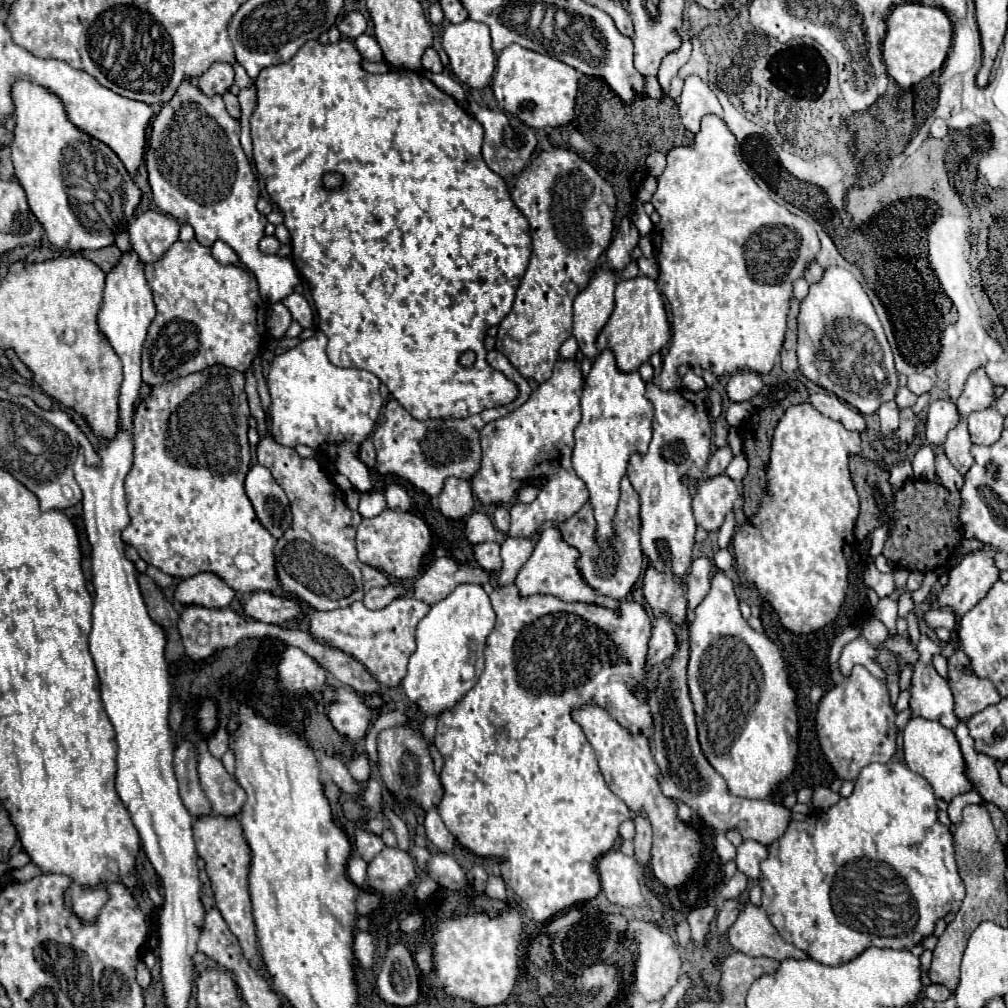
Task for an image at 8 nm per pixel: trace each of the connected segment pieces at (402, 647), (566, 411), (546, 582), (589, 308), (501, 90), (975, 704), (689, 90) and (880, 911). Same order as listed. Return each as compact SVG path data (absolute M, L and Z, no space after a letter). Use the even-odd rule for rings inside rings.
M397 598L383 610L367 610L363 602L353 602L347 608L337 608L331 612L317 612L301 602L305 620L309 622L311 632L333 644L335 648L353 654L381 684L397 686L407 674L409 656L415 652L415 626L421 618L427 616L429 604L417 598Z
M575 358L557 360L553 368L553 376L543 382L537 392L529 396L529 400L519 406L515 412L499 418L497 422L489 422L481 430L481 466L473 474L471 488L473 494L489 506L507 506L517 492L527 482L557 482L561 488L561 496L567 496L567 502L573 506L567 512L567 518L575 514L589 498L589 490L581 478L577 478L571 462L573 450L573 430L581 420L579 396L583 390L583 374L581 366ZM563 464L563 466L561 466ZM551 474L557 476L551 478ZM577 496L577 504L575 498Z
M545 528L541 532L541 538L535 544L535 550L531 554L531 558L525 562L525 566L519 570L515 584L519 586L521 596L533 596L533 594L549 594L549 596L557 596L565 602L595 602L613 610L619 610L619 600L613 598L603 598L597 596L579 576L579 570L575 568L575 560L577 560L579 552L569 546L557 528Z
M597 268L593 278L589 280L589 286L579 292L573 304L573 336L577 338L581 352L591 360L597 354L595 338L607 324L615 306L615 284L617 274L613 270Z
M519 44L507 46L497 60L491 88L497 104L531 128L563 126L573 118L577 96L577 70L557 58L531 52Z
M957 650L949 658L949 686L955 694L955 712L961 720L967 720L971 714L1001 700L989 680L981 680L975 674L965 674L965 668L969 668L969 660L961 650ZM989 690L993 690L993 696L983 696L985 692L989 694Z
M691 74L685 78L685 86L683 86L683 94L679 98L679 116L681 122L687 130L691 132L699 132L699 122L703 114L723 114L723 108L715 96L715 92L711 90L711 86L707 82L703 82L699 76Z
M897 756L887 762L887 764L879 764L873 762L869 766L865 766L855 782L855 790L849 798L841 798L835 806L831 806L827 812L815 812L811 814L807 820L803 822L791 822L787 832L769 846L769 856L767 860L761 862L761 878L759 878L759 886L763 890L761 896L761 904L771 920L771 924L777 928L777 932L781 934L781 938L789 944L795 944L797 948L801 948L807 956L811 956L813 960L821 962L827 966L839 966L849 960L853 960L855 956L859 956L865 948L869 946L879 946L879 948L907 948L911 950L915 944L919 944L925 936L933 934L933 926L939 918L943 918L947 912L957 912L963 898L965 898L965 886L957 874L957 866L955 866L955 850L953 850L953 838L947 826L943 826L937 820L937 804L935 804L935 796L933 790L929 786L929 782L925 778L921 778L919 774L911 772L905 762L901 762Z

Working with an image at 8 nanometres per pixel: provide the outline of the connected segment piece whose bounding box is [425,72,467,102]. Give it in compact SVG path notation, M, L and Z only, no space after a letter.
M425 72L425 76L427 76L435 86L439 86L443 92L447 92L449 96L453 96L455 100L459 100L459 102L467 100L467 98L465 98L465 90L463 90L463 88L449 76L449 74L445 74L445 72L441 72L441 74Z

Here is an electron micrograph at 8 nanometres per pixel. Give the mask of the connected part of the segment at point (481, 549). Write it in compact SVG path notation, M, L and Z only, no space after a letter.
M481 542L481 544L475 544L473 546L473 554L475 554L475 560L481 568L485 570L493 570L499 574L501 570L501 556L499 556L499 544L497 542Z

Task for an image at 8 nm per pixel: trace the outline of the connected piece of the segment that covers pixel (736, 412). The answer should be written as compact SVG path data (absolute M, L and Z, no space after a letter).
M735 402L727 408L725 418L729 422L729 426L741 426L753 412L753 406L749 402Z

